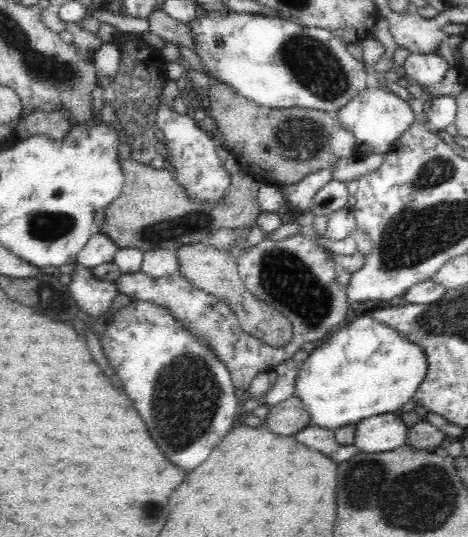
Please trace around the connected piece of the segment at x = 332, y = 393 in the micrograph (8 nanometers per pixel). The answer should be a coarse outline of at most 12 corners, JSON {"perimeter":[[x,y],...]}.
{"perimeter":[[359,317],[295,374],[311,424],[395,413],[425,354]]}

